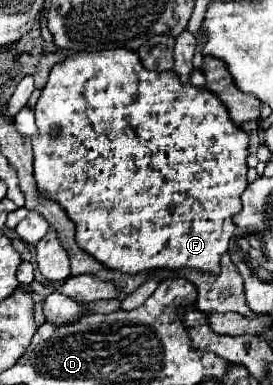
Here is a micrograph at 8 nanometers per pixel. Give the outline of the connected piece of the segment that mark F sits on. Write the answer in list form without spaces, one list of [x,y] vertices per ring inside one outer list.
[[[114,49],[114,51],[82,51],[66,61],[52,67],[46,87],[34,107],[36,125],[40,135],[32,139],[34,149],[34,177],[38,189],[50,199],[58,199],[62,209],[76,225],[76,243],[104,267],[122,273],[140,273],[148,269],[198,269],[204,273],[220,273],[220,259],[228,251],[230,237],[234,235],[232,217],[242,209],[240,195],[248,187],[246,181],[246,157],[248,157],[248,133],[244,133],[234,121],[230,121],[228,109],[214,97],[214,93],[194,87],[190,83],[180,83],[174,71],[148,71],[142,67],[136,51]]]

